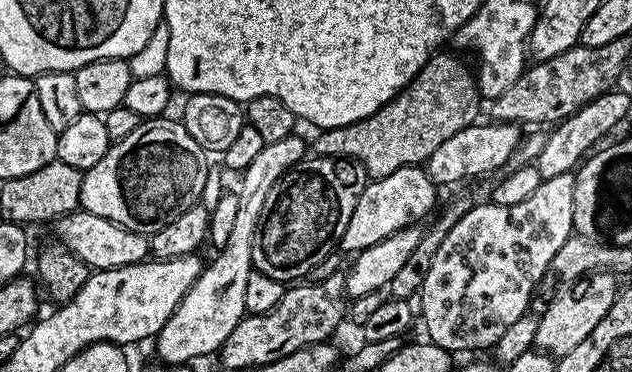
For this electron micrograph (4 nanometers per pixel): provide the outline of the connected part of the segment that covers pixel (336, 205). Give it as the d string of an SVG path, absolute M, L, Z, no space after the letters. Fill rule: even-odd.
M310 156L299 162L296 170L272 184L252 240L254 269L287 284L305 279L320 260L339 249L344 228L348 228L352 212L356 212L356 200L360 200L368 181L365 168L348 158Z

